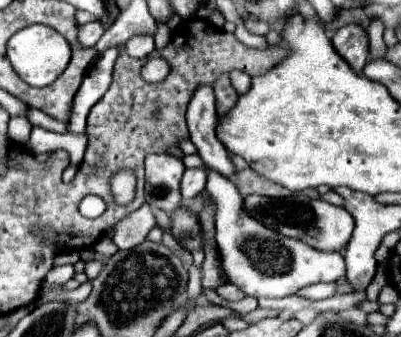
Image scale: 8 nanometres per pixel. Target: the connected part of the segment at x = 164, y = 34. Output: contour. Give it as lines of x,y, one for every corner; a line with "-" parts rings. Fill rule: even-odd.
162,22
157,23
157,31
154,35
155,48
160,50
164,48
171,40
170,29

